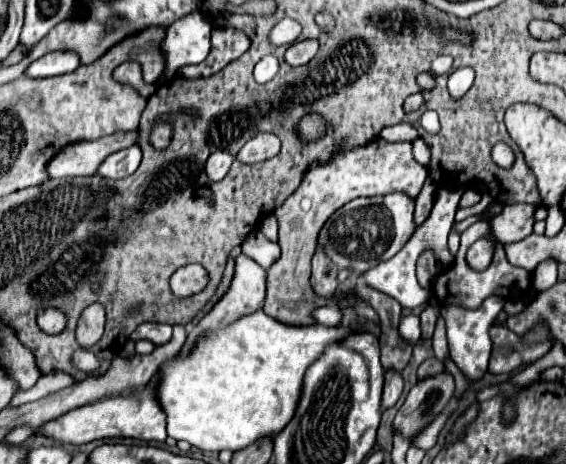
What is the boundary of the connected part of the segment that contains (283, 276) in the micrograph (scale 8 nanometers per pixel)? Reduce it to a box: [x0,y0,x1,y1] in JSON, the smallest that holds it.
[264,137,426,325]

